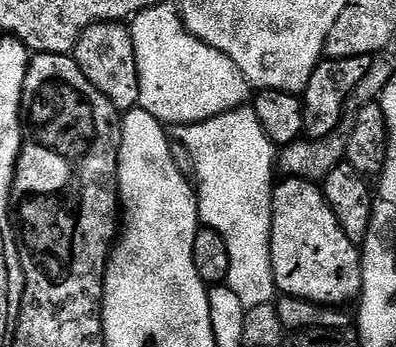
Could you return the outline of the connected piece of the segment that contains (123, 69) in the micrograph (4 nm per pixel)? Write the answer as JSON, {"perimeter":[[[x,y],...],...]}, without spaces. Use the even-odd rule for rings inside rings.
{"perimeter":[[[100,22],[90,24],[79,35],[73,53],[81,74],[113,102],[120,113],[126,114],[139,103],[139,75],[137,74],[137,54],[133,50],[130,27],[123,22]]]}

